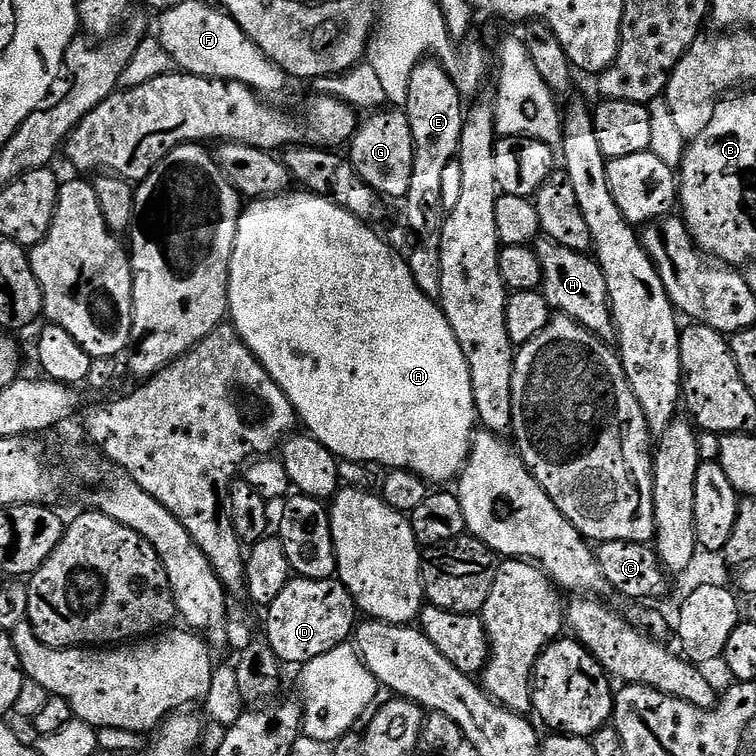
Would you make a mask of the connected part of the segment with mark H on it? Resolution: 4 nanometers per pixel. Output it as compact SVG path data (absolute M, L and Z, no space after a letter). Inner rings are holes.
M540 238L535 241L536 255L542 262L542 291L549 305L557 313L578 322L590 330L602 341L612 342L616 339L616 324L612 320L612 306L608 303L608 287L599 264L591 255L566 250L552 240Z

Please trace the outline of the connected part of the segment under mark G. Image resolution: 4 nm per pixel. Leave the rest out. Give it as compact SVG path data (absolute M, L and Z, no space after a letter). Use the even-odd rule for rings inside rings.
M376 110L367 118L359 121L356 133L352 135L350 141L350 159L352 161L352 169L355 170L361 180L376 192L380 193L381 197L397 196L403 198L408 195L410 190L410 174L414 174L414 138L410 130L410 122L408 121L408 113L404 110Z

